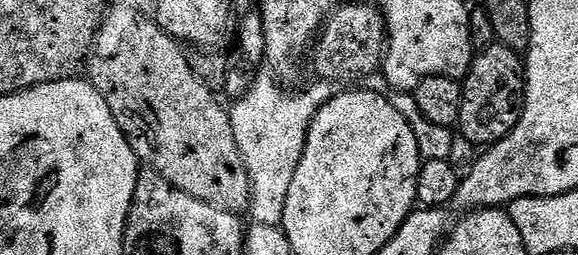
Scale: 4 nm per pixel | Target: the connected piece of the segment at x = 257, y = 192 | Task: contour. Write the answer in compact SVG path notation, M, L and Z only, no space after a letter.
M260 76L253 79L244 95L231 105L234 142L238 142L238 150L252 183L250 213L257 224L275 228L283 225L286 194L290 194L290 182L294 182L298 162L302 162L310 122L314 122L314 114L318 114L318 110L342 90L339 83L331 80L316 78L313 81L301 92L287 92L270 77Z

